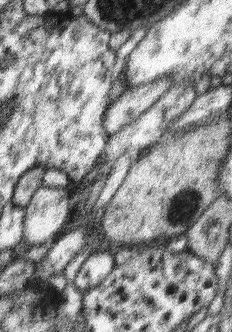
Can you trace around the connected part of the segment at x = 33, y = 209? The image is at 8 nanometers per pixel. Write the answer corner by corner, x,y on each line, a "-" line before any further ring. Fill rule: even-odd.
42,184
24,209
23,242
35,247
45,242
52,243
59,236
59,231
71,220
69,188
46,187

